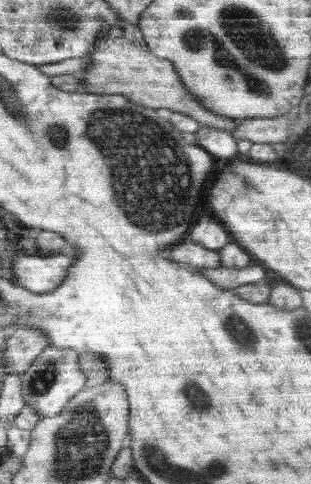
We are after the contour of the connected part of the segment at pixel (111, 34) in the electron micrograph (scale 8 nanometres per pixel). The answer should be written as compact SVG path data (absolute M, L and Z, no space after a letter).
M120 20L111 25L105 33L100 34L95 40L96 46L90 51L89 66L81 75L80 86L86 88L86 93L96 94L120 94L126 96L130 102L142 104L150 109L159 110L167 108L173 112L184 114L196 119L200 125L228 130L238 127L239 120L228 116L216 116L204 104L194 98L194 94L188 92L188 88L182 84L175 66L168 60L163 60L155 55L144 41L142 30L136 23Z

